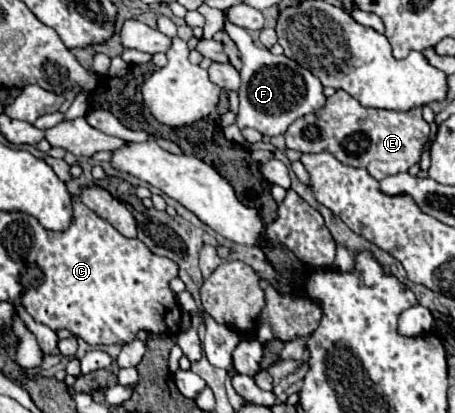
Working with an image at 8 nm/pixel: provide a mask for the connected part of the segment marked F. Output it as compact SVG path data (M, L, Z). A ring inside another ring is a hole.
M225 21L227 35L235 41L241 53L243 69L241 69L241 87L239 87L239 113L237 113L237 125L253 127L263 135L281 135L287 131L287 127L307 113L319 111L327 97L323 95L323 85L319 77L315 77L309 69L301 67L293 59L287 59L285 55L273 55L265 47L257 47L249 33L229 21Z

